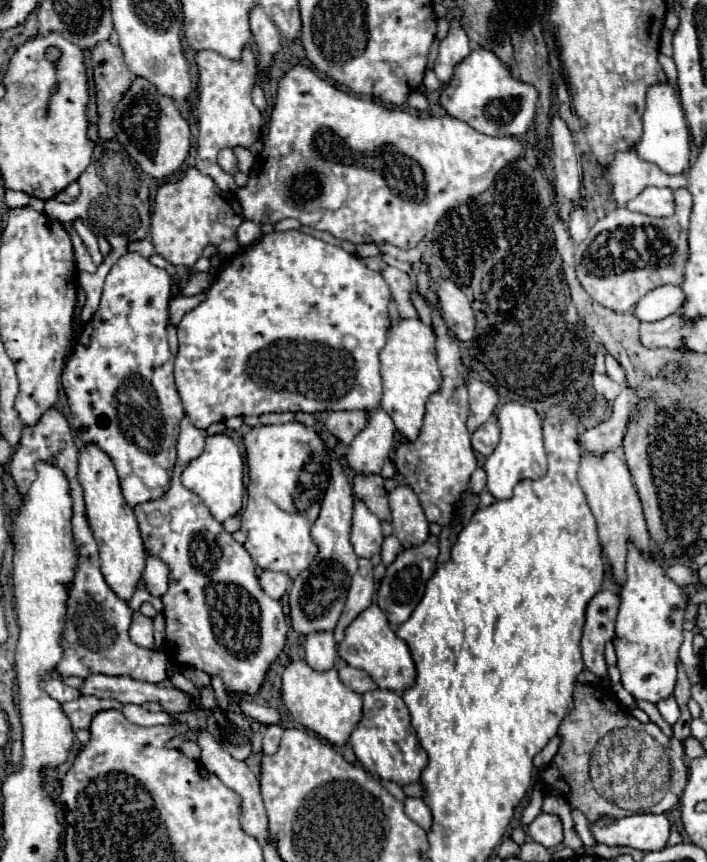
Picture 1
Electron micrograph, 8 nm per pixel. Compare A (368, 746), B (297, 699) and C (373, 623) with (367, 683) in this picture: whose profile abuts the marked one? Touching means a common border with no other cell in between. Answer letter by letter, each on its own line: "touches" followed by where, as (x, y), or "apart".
A: touches (369, 690)
B: touches (346, 684)
C: touches (362, 670)

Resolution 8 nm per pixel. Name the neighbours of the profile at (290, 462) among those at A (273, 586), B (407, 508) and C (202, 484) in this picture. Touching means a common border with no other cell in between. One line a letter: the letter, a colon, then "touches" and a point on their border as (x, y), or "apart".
A: touches (277, 570)
B: apart
C: touches (245, 461)

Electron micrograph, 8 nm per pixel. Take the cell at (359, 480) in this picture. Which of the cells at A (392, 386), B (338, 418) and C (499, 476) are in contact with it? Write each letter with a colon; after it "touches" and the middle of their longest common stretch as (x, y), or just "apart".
A: apart
B: apart
C: apart

